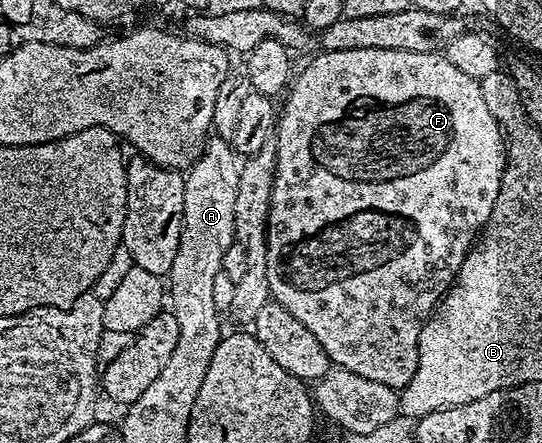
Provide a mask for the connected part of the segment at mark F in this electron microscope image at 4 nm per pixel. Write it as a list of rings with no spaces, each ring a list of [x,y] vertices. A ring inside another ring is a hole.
[[[338,50],[337,52],[321,51],[320,56],[316,56],[304,69],[299,69],[298,75],[290,85],[287,93],[288,101],[282,104],[282,111],[278,116],[276,135],[274,137],[274,149],[276,148],[276,177],[272,187],[272,198],[270,204],[270,214],[268,215],[268,257],[266,258],[266,278],[268,279],[267,291],[272,292],[271,299],[277,304],[281,304],[318,342],[322,342],[322,350],[326,350],[329,361],[336,368],[344,368],[347,372],[362,374],[362,378],[370,378],[370,382],[382,382],[382,386],[390,386],[397,390],[402,390],[414,378],[414,370],[418,370],[418,338],[422,334],[422,326],[428,317],[435,312],[437,305],[449,292],[452,283],[456,280],[456,275],[460,273],[462,262],[466,258],[472,245],[476,243],[481,235],[481,229],[490,218],[491,210],[494,209],[494,202],[498,202],[498,194],[502,186],[502,174],[504,165],[508,162],[506,151],[506,137],[500,122],[490,114],[486,106],[486,98],[482,98],[482,86],[480,81],[468,68],[459,68],[448,61],[447,55],[437,52],[407,52],[406,50]]]

